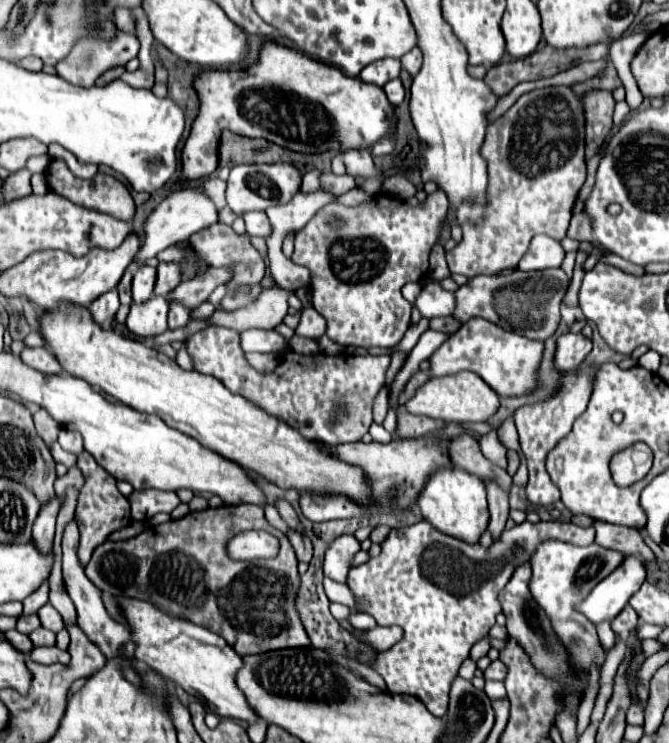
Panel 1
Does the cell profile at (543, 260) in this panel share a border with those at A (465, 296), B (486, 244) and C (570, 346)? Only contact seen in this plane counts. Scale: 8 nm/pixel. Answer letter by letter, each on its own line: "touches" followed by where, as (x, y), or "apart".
A: touches (536, 269)
B: touches (531, 240)
C: apart

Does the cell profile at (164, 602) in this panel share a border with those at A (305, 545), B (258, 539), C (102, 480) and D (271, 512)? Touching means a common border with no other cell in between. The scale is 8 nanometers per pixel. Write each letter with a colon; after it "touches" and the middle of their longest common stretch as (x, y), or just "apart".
A: touches (292, 546)
B: touches (256, 559)
C: touches (94, 549)
D: touches (270, 523)

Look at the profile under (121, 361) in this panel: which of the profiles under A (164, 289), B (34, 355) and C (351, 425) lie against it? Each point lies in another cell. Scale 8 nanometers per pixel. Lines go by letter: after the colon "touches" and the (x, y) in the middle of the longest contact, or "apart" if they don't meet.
A: apart
B: touches (56, 358)
C: touches (256, 405)

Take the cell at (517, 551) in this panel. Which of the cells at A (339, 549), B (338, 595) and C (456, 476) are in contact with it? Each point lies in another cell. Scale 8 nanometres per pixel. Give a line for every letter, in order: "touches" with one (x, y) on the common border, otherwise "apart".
A: touches (347, 574)
B: touches (354, 594)
C: touches (446, 533)

